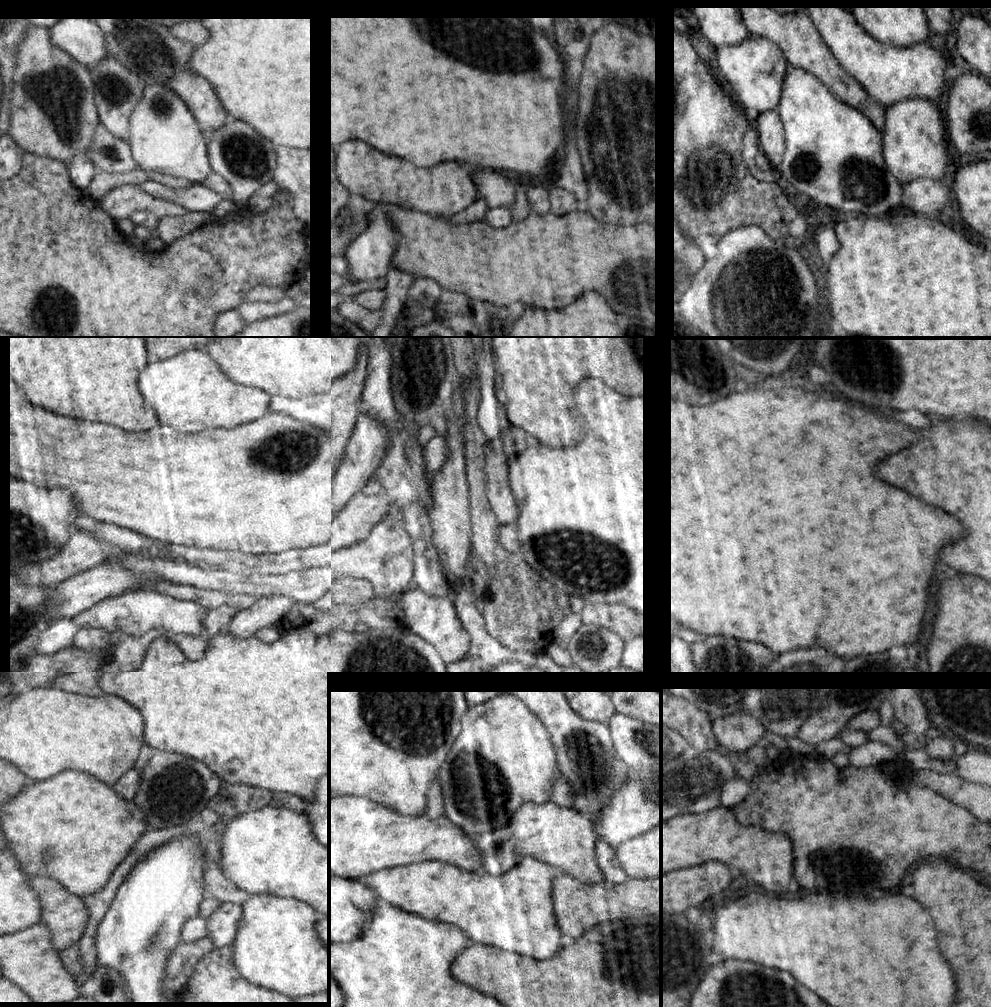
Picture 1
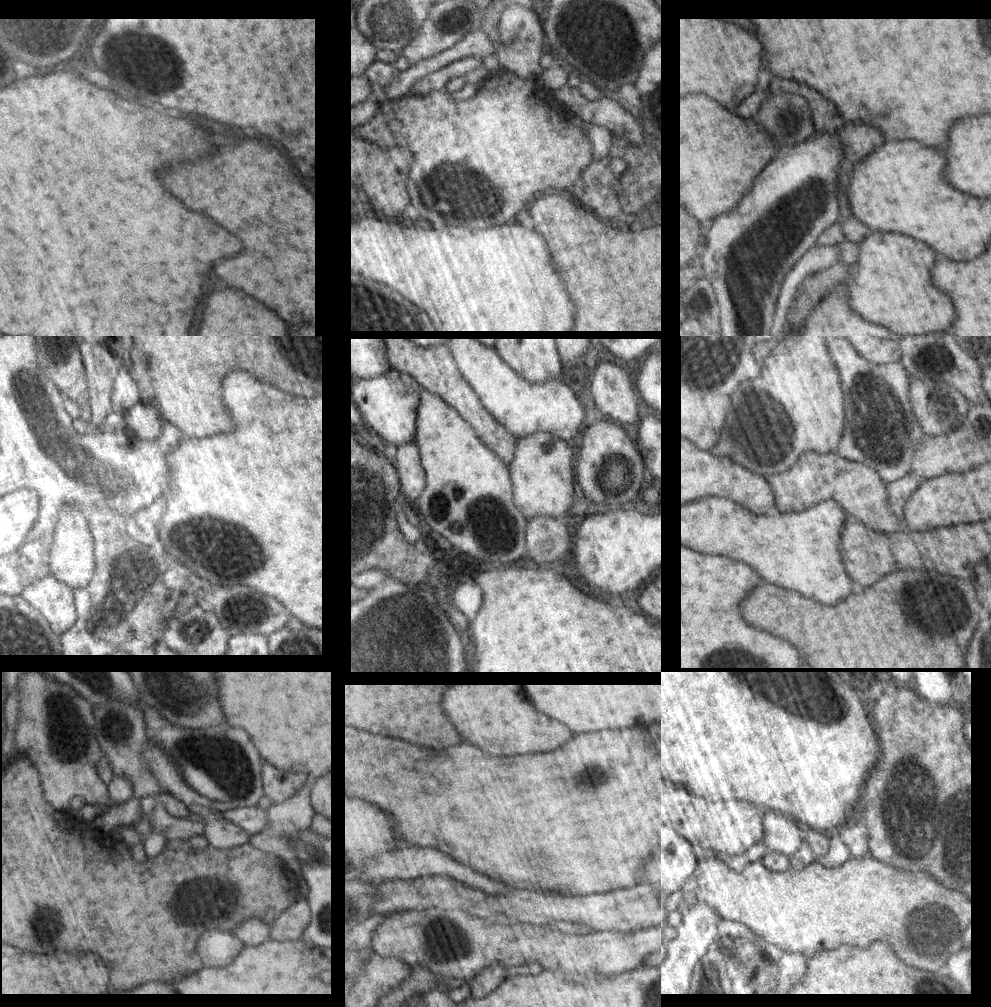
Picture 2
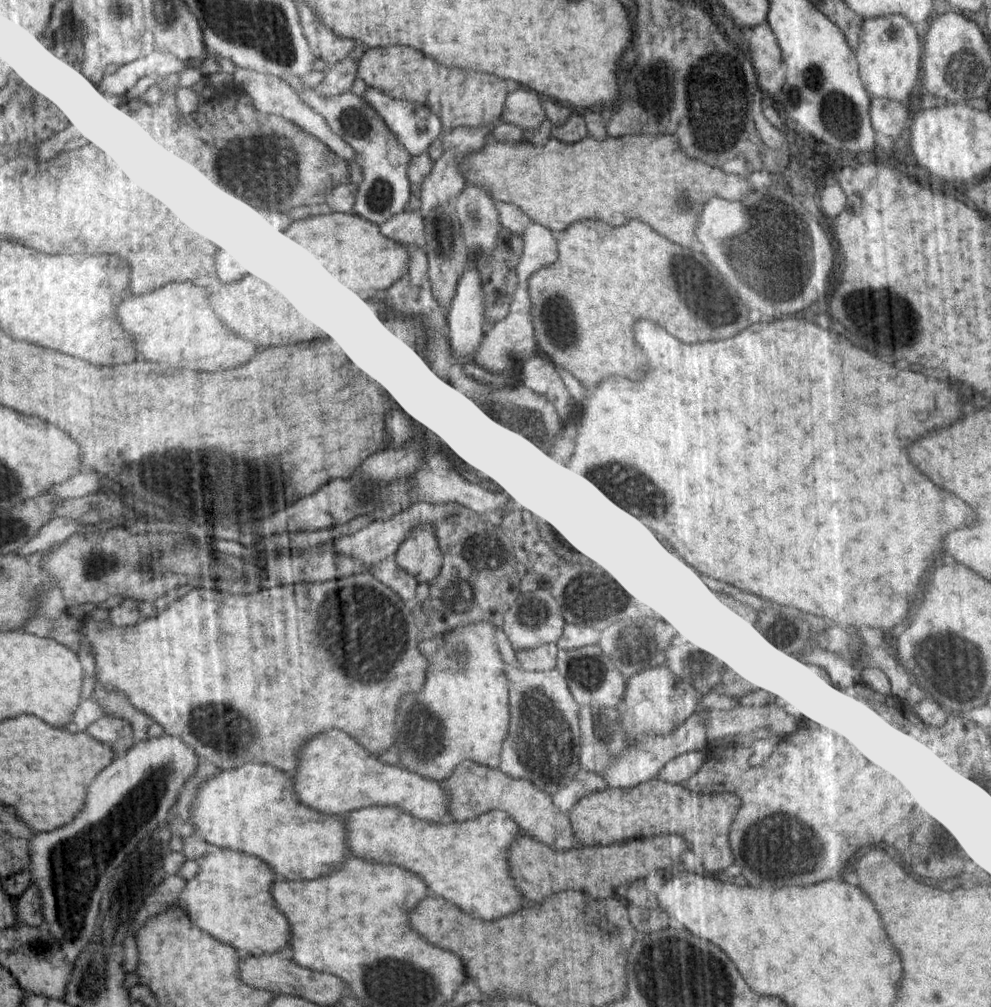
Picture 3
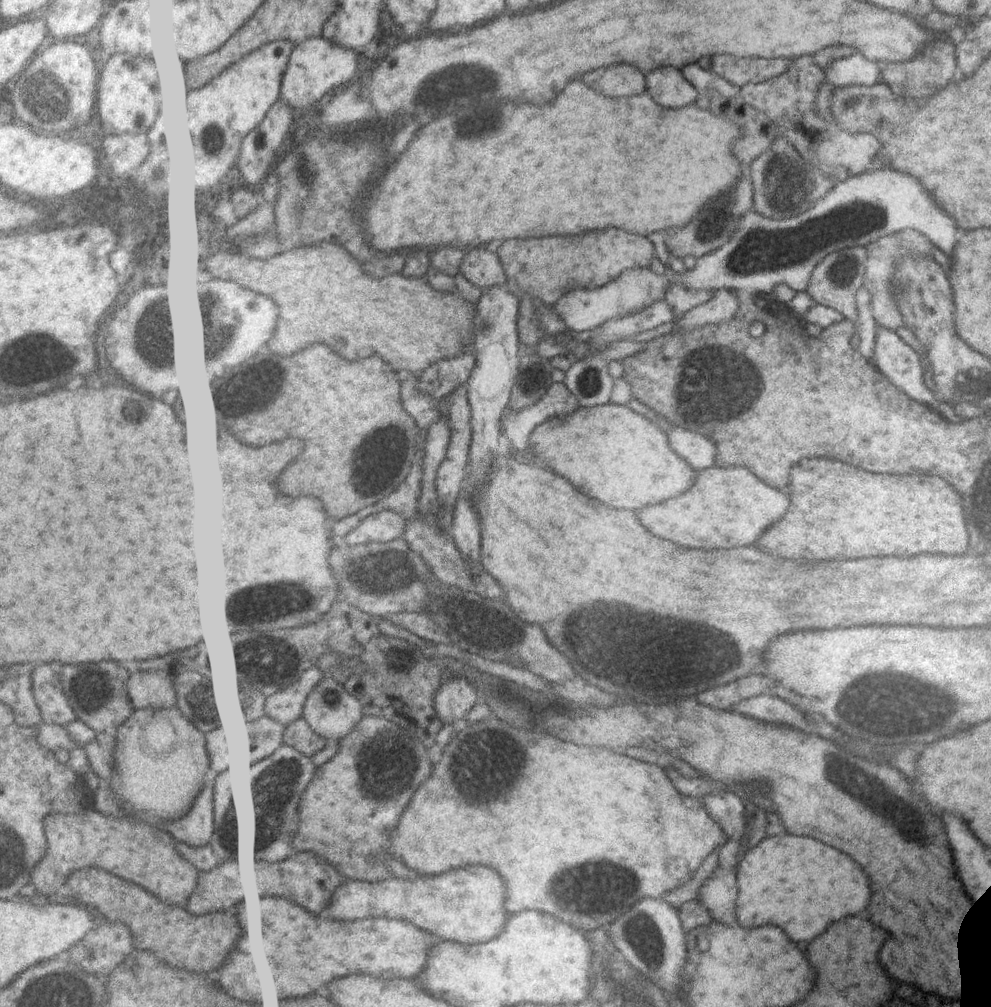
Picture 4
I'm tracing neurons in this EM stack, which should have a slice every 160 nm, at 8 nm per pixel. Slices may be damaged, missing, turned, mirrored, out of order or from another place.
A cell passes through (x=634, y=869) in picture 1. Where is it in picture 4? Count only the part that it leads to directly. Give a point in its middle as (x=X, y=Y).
(x=144, y=854)

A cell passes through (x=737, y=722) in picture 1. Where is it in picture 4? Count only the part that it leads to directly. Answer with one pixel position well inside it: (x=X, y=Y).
(x=151, y=787)

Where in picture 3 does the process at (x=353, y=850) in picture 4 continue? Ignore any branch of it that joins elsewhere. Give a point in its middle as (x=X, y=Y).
(x=464, y=712)

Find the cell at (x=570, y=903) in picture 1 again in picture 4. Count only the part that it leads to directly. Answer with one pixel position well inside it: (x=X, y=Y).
(x=200, y=942)

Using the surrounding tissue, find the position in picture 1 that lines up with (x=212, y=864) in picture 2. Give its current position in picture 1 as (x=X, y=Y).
(x=233, y=244)

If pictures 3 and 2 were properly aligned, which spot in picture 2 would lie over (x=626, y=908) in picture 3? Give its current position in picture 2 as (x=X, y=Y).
(x=981, y=597)

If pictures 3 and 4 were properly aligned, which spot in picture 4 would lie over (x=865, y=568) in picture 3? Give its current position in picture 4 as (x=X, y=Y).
(x=12, y=599)

